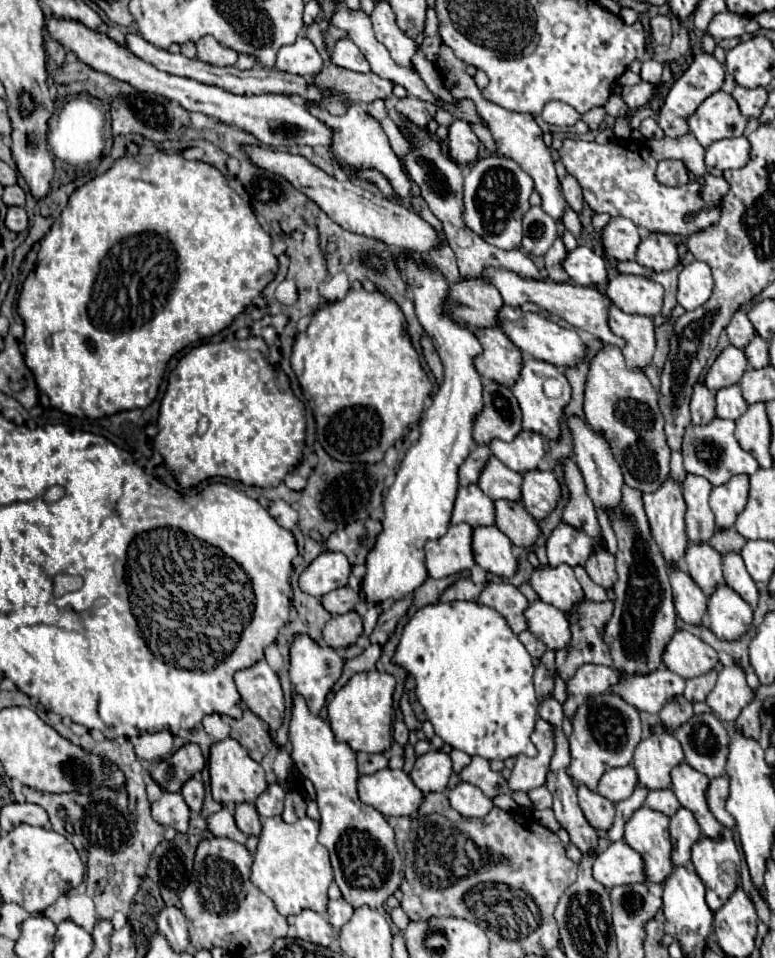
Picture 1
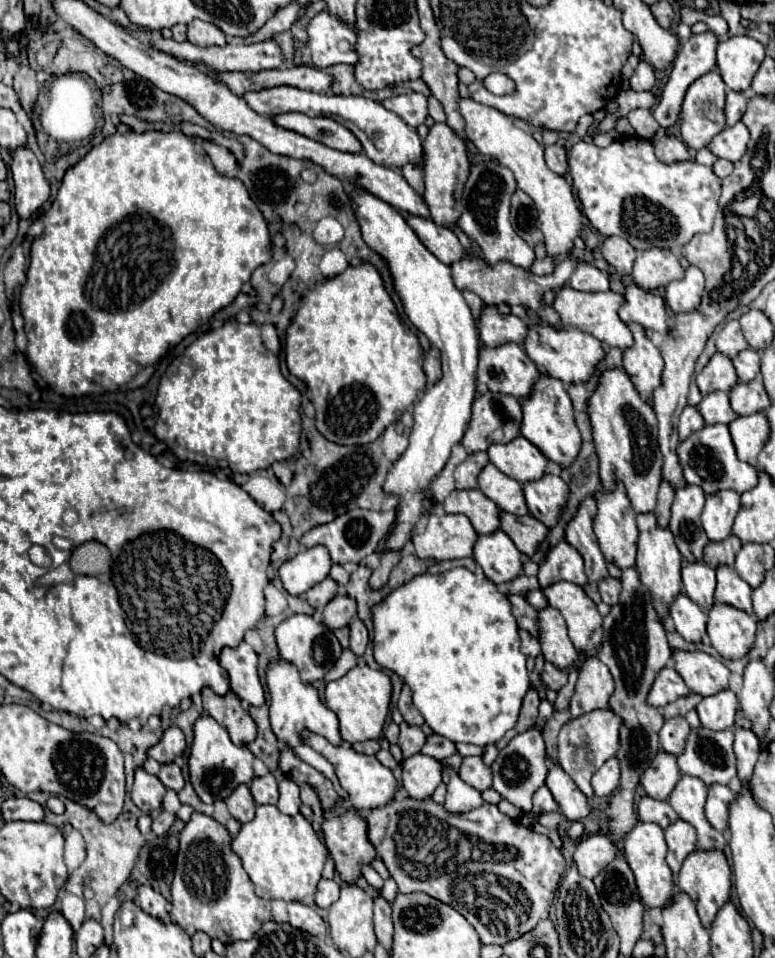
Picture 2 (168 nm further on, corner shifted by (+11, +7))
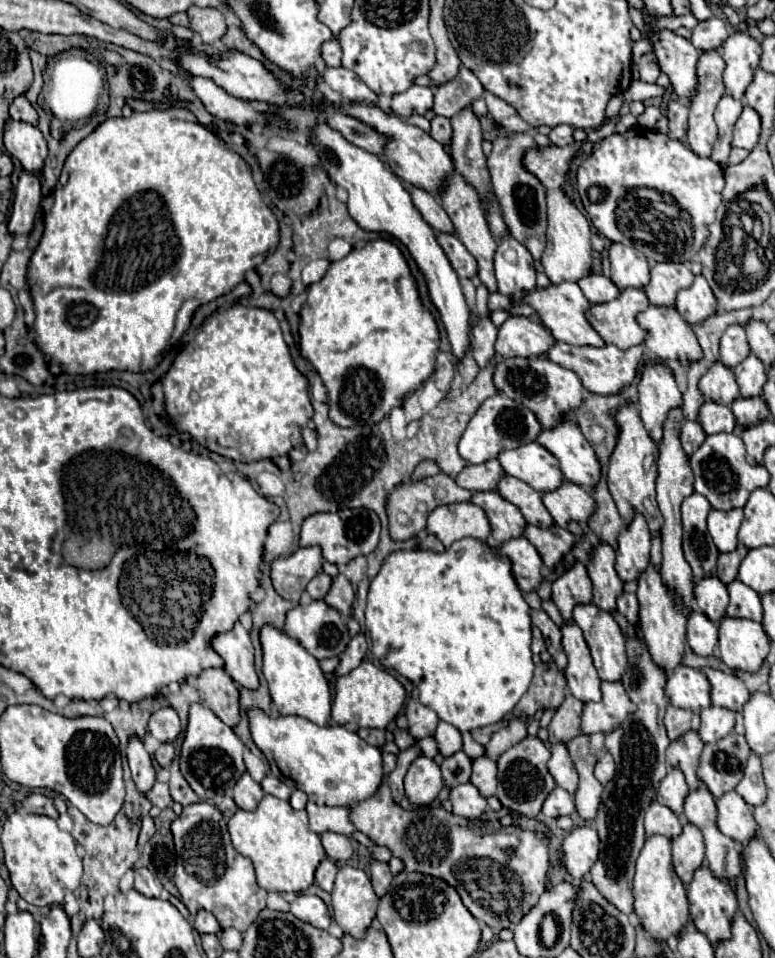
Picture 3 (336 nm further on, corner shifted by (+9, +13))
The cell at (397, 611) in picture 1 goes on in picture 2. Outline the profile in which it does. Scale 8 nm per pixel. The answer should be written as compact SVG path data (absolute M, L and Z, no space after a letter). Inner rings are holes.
M357 619L355 623L351 623L349 627L351 627L351 645L349 645L349 649L351 649L357 657L361 657L361 655L365 653L367 641L369 641L369 637L367 637L367 627L363 625L361 619Z

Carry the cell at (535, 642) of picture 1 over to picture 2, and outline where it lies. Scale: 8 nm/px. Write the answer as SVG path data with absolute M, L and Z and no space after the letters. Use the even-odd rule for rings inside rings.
M519 631L519 635L521 635L521 651L527 655L527 657L537 657L539 653L541 653L541 645L539 645L539 641L533 637L533 635L529 635L527 631Z

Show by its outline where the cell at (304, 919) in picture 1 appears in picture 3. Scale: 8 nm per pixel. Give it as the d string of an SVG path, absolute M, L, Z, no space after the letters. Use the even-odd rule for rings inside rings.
M307 893L297 895L291 901L291 913L297 919L301 919L305 923L311 923L317 929L327 929L329 923L331 923L329 911L327 911L325 903L317 895L307 895Z

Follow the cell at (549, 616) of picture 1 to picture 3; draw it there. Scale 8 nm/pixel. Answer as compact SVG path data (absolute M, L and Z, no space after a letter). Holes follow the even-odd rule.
M565 621L561 625L561 633L563 633L561 643L567 655L565 677L567 677L571 695L577 697L579 701L599 701L601 679L597 677L597 671L593 667L587 643L583 639L579 625L573 621Z

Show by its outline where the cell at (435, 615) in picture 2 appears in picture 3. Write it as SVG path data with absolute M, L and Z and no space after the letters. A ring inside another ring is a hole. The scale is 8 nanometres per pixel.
M465 537L461 541L455 541L451 545L449 551L445 553L433 553L433 551L397 551L393 555L389 555L381 567L381 571L377 573L377 577L371 581L369 587L369 597L367 597L367 611L365 611L365 619L367 619L367 629L369 636L373 641L373 656L383 667L387 669L395 669L399 675L407 677L413 685L419 687L419 701L433 709L441 721L453 725L455 729L459 729L461 733L465 731L475 731L493 723L503 721L517 705L517 701L521 699L521 695L527 691L531 677L533 677L533 659L531 659L531 619L529 619L529 605L523 599L523 593L519 591L513 575L511 575L511 561L503 555L497 557L497 553L493 553L493 549L487 543L481 543L477 539Z

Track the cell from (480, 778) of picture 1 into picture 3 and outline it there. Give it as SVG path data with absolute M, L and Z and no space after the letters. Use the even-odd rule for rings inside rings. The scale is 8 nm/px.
M487 755L473 759L473 773L471 783L479 789L483 797L495 795L497 789L497 765Z

